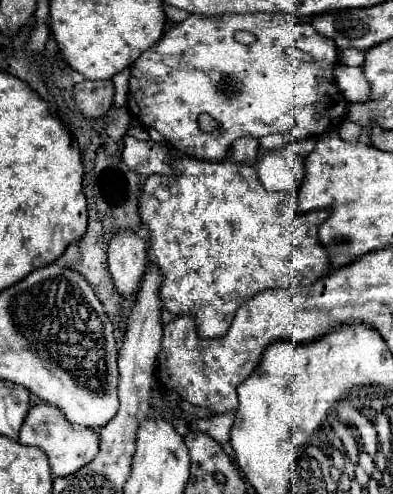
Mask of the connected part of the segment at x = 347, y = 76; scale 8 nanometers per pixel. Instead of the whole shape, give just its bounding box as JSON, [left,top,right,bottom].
[336,63,370,103]

